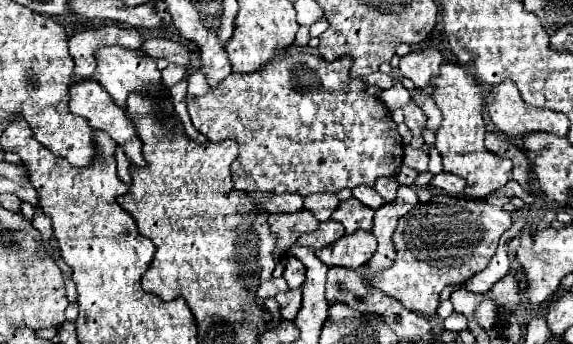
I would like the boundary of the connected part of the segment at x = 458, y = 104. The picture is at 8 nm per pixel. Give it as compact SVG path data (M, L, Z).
M443 61L441 75L433 77L431 83L433 83L431 97L443 113L443 121L435 131L437 137L435 149L443 157L443 169L467 179L467 187L465 187L467 197L485 197L495 189L503 187L511 179L511 161L493 155L483 145L487 129L481 111L483 109L481 83L477 81L477 77L473 77L467 65L459 61Z

